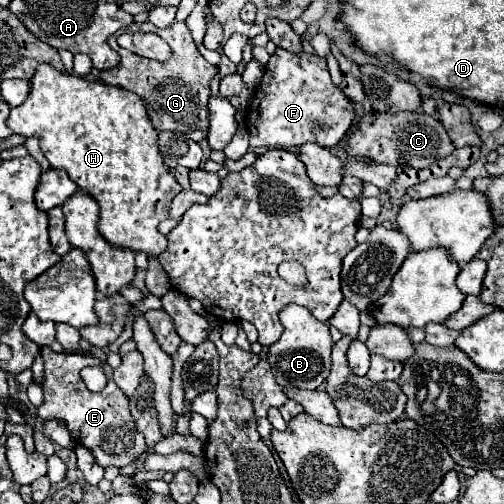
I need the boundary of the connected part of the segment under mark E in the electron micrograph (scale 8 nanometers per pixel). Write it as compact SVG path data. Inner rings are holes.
M44 346L40 350L44 358L44 404L38 406L40 418L56 418L62 420L74 438L76 446L84 446L92 452L94 460L106 468L116 466L122 468L132 462L132 458L146 452L144 436L136 430L134 418L128 408L128 396L116 386L112 378L112 368L108 364L102 364L108 384L102 392L90 392L80 376L80 370L86 366L100 366L100 360L96 360L90 354L66 354L66 352L54 352L50 346Z

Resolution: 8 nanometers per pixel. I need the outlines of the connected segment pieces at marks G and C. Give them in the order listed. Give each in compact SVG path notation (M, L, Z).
M176 20L166 28L156 28L150 22L130 24L128 28L124 28L124 32L130 32L130 30L148 30L148 32L158 34L170 44L172 58L166 62L158 62L158 60L142 58L130 50L124 50L116 42L116 38L120 36L120 32L116 32L110 36L108 44L120 54L120 64L116 68L104 70L100 76L102 82L112 84L112 86L124 86L130 92L136 92L144 100L148 118L156 130L176 130L176 132L184 132L196 142L204 140L208 134L208 120L210 120L208 118L210 80L218 76L218 66L206 62L204 56L198 52L196 42L186 22Z
M402 112L396 116L388 116L388 114L364 116L362 122L358 124L358 130L350 136L344 148L354 158L370 158L374 162L390 164L390 166L408 164L418 170L434 164L440 158L450 156L456 150L442 122L424 112L410 112L410 114Z

